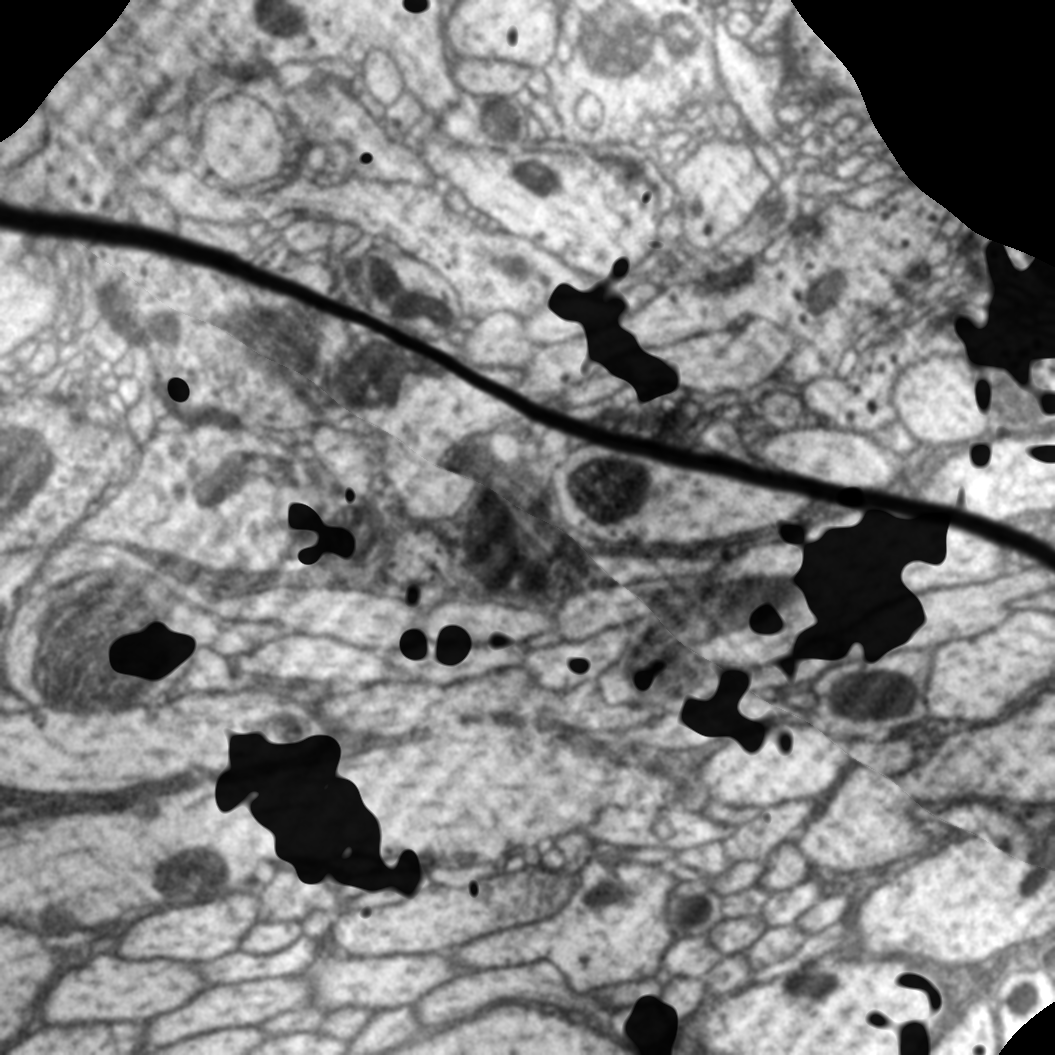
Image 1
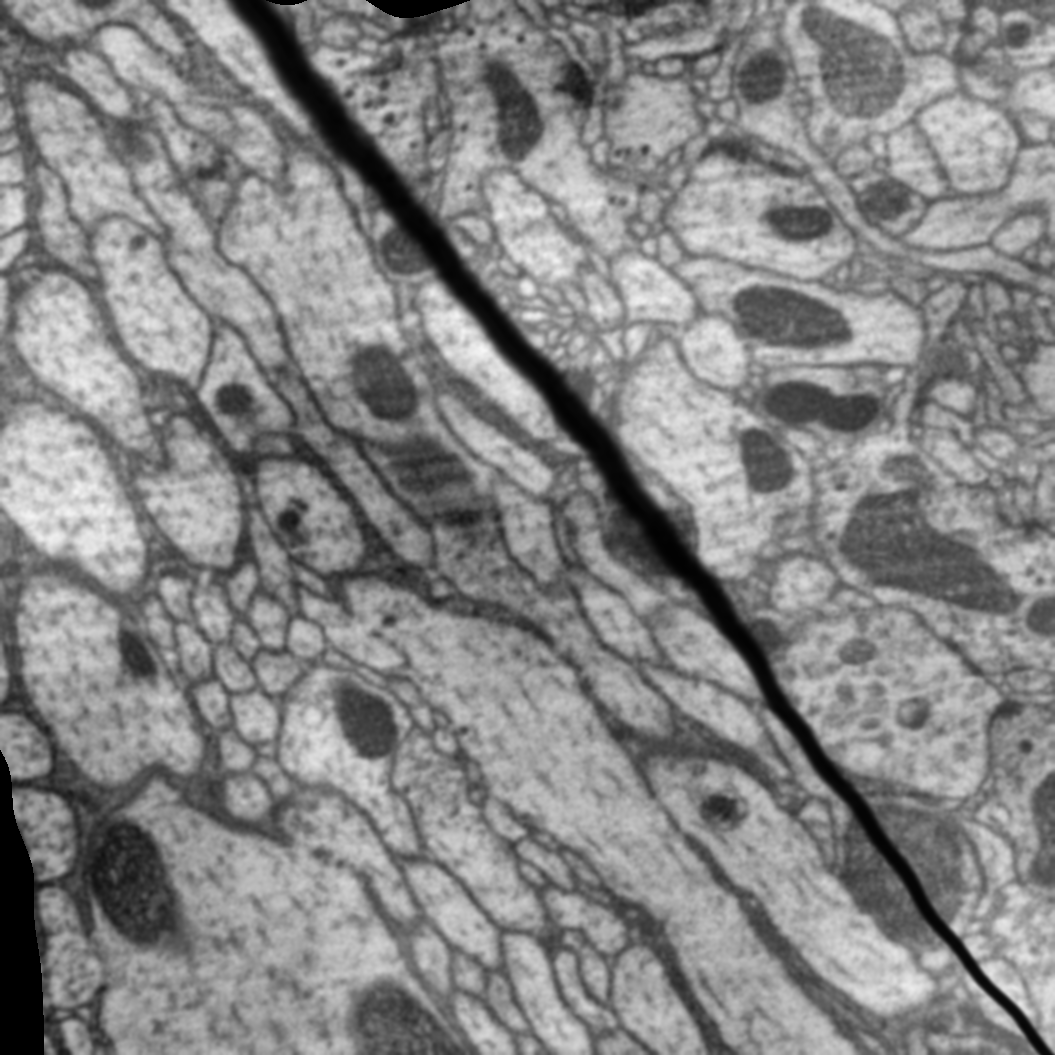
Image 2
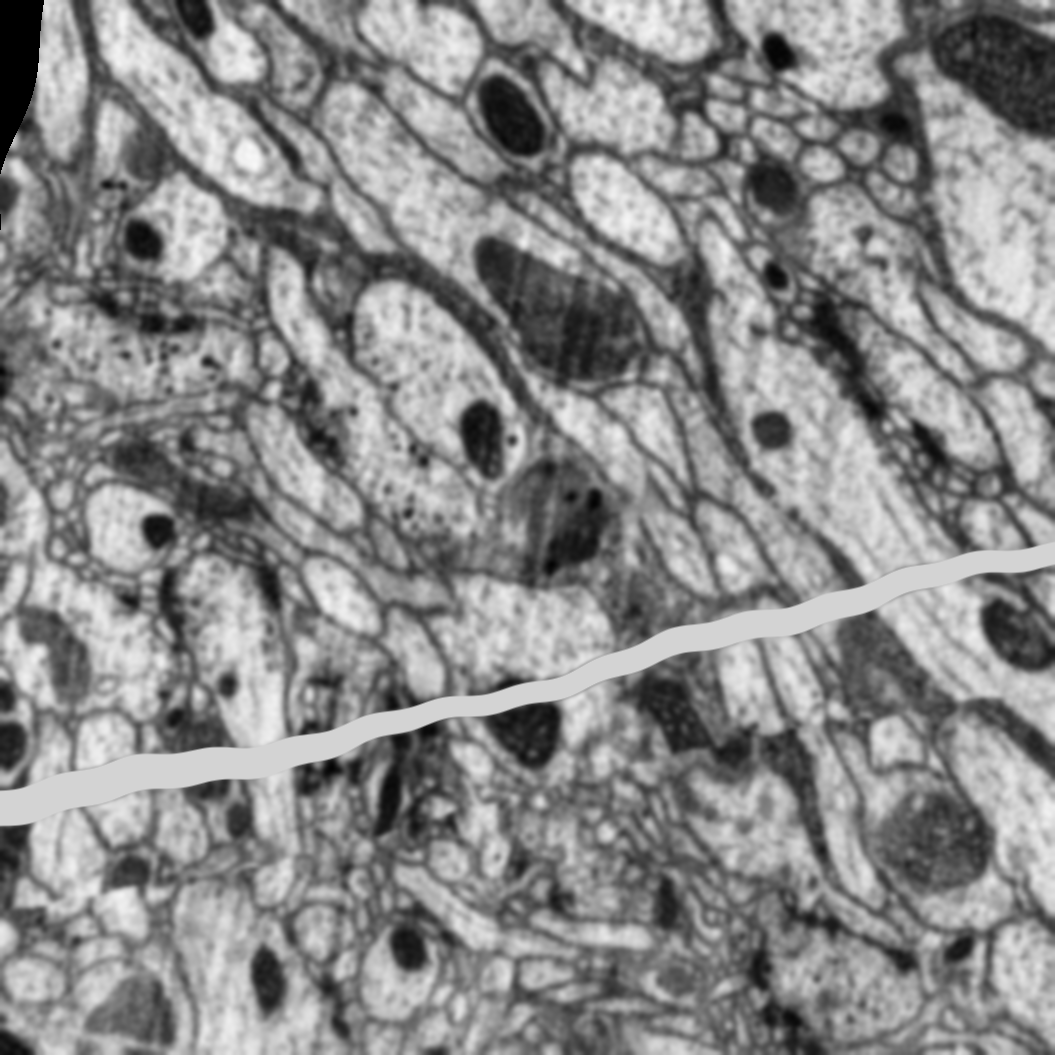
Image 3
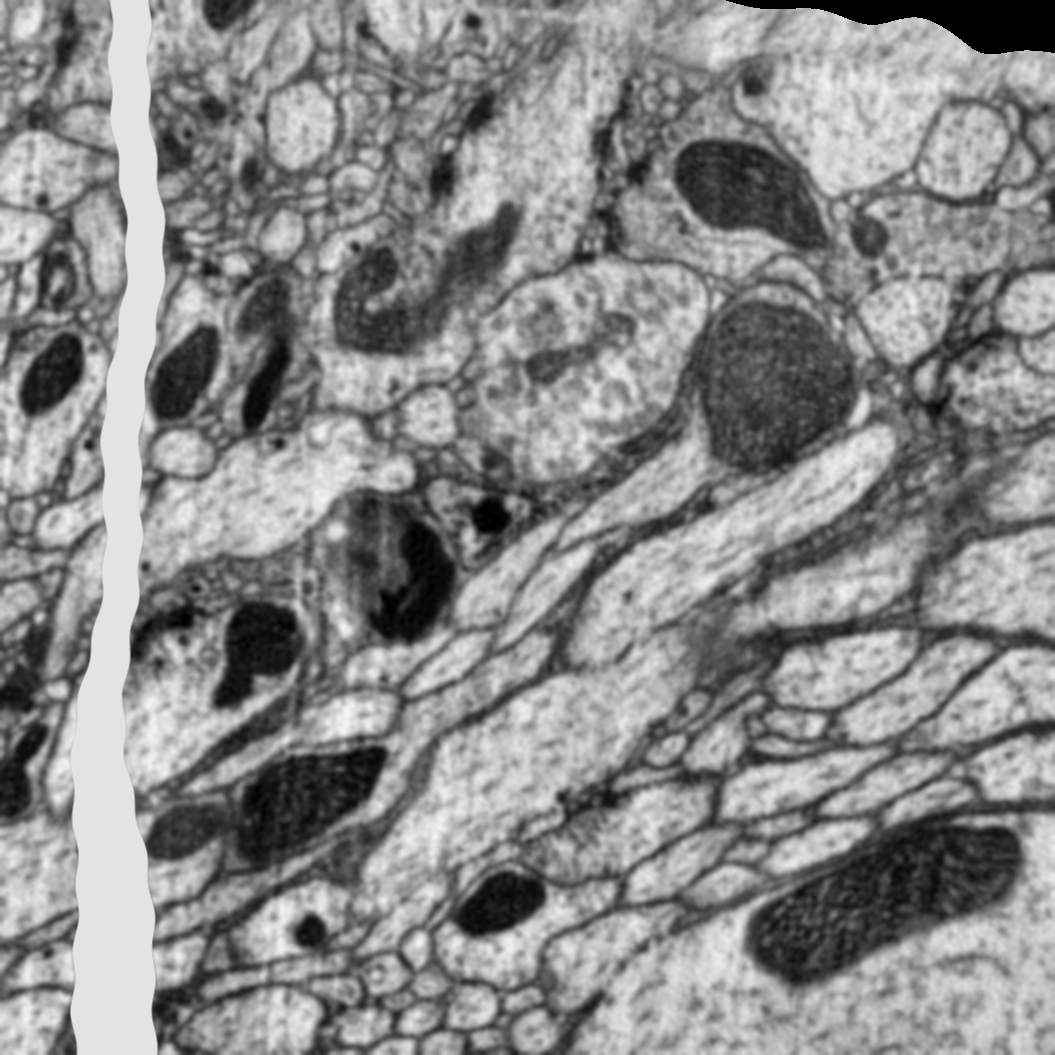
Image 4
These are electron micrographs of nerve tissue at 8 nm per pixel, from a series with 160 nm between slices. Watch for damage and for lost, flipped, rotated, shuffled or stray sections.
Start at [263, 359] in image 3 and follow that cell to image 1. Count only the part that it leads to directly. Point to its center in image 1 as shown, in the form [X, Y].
[783, 412]

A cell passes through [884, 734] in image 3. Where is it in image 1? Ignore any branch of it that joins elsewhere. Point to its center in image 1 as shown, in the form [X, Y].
[209, 673]

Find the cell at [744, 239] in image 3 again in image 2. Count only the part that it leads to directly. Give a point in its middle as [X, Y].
[304, 639]

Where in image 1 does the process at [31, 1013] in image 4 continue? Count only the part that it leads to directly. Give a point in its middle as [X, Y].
[979, 679]

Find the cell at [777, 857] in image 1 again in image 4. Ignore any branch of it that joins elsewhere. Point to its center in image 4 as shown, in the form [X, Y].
[345, 990]

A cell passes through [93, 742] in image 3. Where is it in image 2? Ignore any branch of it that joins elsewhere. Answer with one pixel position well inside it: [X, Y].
[974, 144]

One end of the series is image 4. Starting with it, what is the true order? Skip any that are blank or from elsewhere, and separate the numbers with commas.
4, 2, 1, 3

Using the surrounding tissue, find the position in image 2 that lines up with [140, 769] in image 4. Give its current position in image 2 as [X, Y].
[429, 307]

